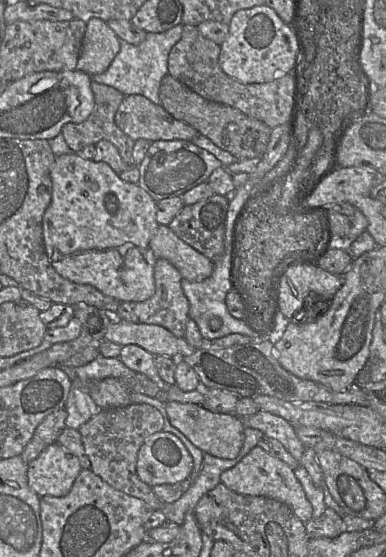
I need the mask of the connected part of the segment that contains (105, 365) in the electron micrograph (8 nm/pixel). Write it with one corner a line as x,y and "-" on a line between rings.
98,355
91,362
75,368
60,366
72,381
76,376
82,382
97,382
107,377
122,378
133,376
135,371
126,367
119,358
106,358

